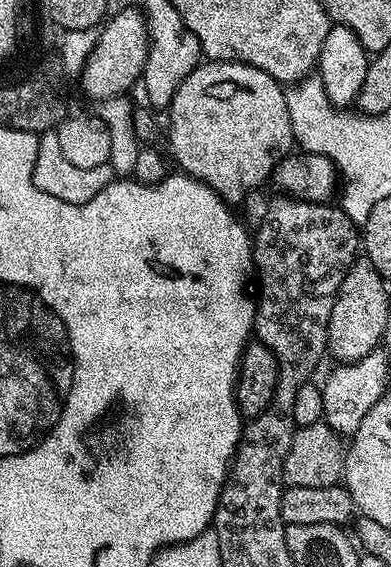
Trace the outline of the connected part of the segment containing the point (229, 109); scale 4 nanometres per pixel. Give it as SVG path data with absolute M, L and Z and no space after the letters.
M206 60L198 65L183 83L175 91L173 101L167 110L169 116L169 129L167 125L167 143L169 139L169 149L173 152L173 157L177 160L176 168L182 173L188 173L190 177L201 181L205 185L210 185L221 198L230 203L241 201L248 195L252 189L257 189L261 184L268 182L273 176L273 168L279 164L281 158L289 156L294 148L293 132L291 131L291 115L287 115L287 99L285 98L285 89L282 82L276 81L267 71L263 71L254 65L245 65L242 61L211 61Z

